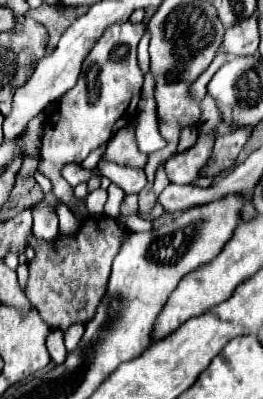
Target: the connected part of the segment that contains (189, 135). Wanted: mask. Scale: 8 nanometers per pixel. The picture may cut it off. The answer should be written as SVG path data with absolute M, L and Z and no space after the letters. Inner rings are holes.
M188 125L182 129L177 146L178 152L185 151L194 145L197 140L197 132L194 130L197 130L195 125Z

